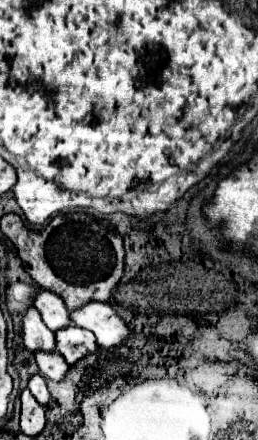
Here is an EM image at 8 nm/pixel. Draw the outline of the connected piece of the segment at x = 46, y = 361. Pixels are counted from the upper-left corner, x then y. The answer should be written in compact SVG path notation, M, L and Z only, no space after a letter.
M36 352L34 356L36 356L36 364L38 364L38 368L40 368L40 372L42 372L44 378L50 378L50 380L60 382L60 380L64 380L64 376L70 370L68 362L58 352L54 352L54 354Z

